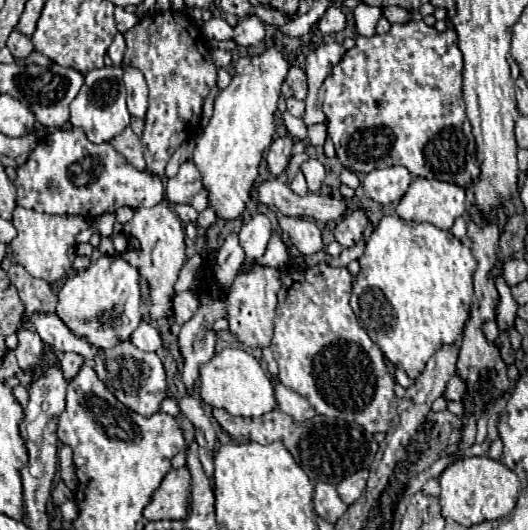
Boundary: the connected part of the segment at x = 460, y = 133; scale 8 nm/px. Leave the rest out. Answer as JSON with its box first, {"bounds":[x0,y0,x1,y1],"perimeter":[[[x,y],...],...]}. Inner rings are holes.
{"bounds":[320,21,480,187],"perimeter":[[[408,21],[404,25],[392,25],[392,29],[384,35],[374,35],[374,37],[362,37],[356,35],[354,37],[356,45],[352,49],[348,49],[340,63],[334,65],[332,73],[326,77],[324,81],[324,97],[322,97],[322,89],[320,89],[320,105],[322,111],[326,115],[328,121],[328,137],[332,139],[334,147],[336,147],[336,157],[338,161],[360,175],[366,175],[374,169],[380,167],[390,167],[390,165],[402,165],[406,167],[412,175],[416,177],[424,177],[424,179],[438,179],[438,181],[446,181],[446,183],[454,183],[460,187],[470,187],[472,183],[478,183],[480,179],[480,163],[478,163],[478,155],[476,155],[476,141],[474,135],[470,131],[470,123],[466,119],[466,111],[464,111],[464,99],[462,99],[462,53],[458,49],[458,35],[454,29],[446,29],[446,31],[436,31],[434,27],[428,27],[424,21]]]}

